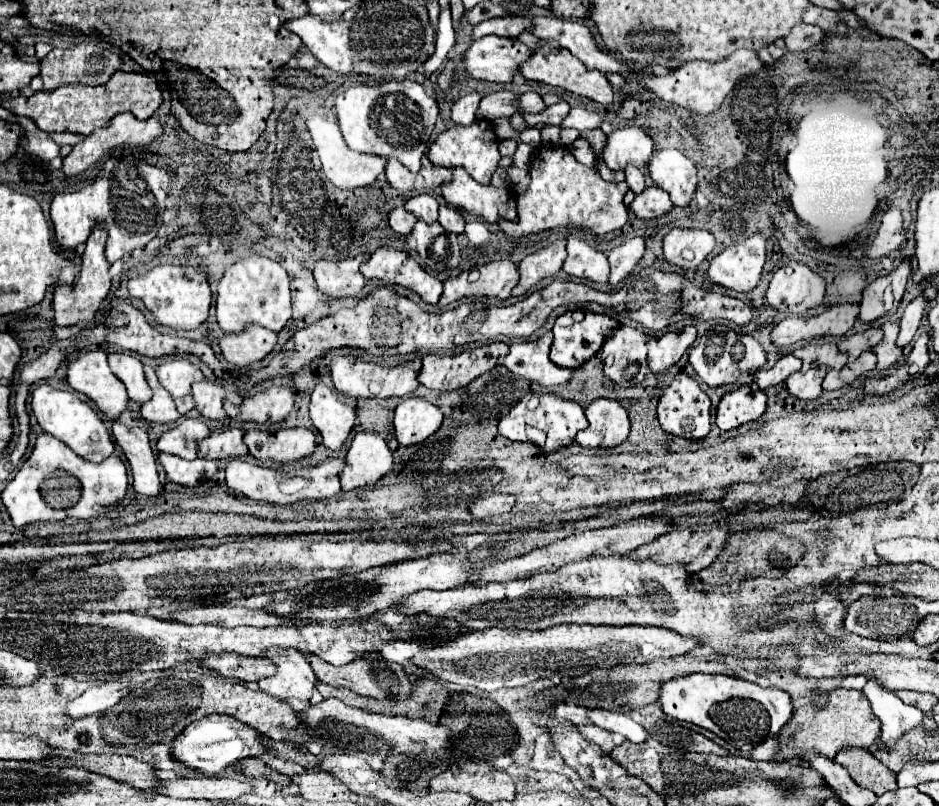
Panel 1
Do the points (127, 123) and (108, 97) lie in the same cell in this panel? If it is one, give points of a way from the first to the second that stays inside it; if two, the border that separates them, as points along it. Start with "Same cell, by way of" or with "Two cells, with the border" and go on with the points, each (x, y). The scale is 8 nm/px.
Two cells, with the border (85, 136), (90, 136), (95, 130), (106, 128), (116, 115), (123, 112), (132, 112), (139, 120), (152, 118)

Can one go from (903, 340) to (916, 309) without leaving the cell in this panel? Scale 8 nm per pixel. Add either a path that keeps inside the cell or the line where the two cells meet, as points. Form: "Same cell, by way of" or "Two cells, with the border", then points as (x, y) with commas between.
Same cell, by way of (910, 325)

